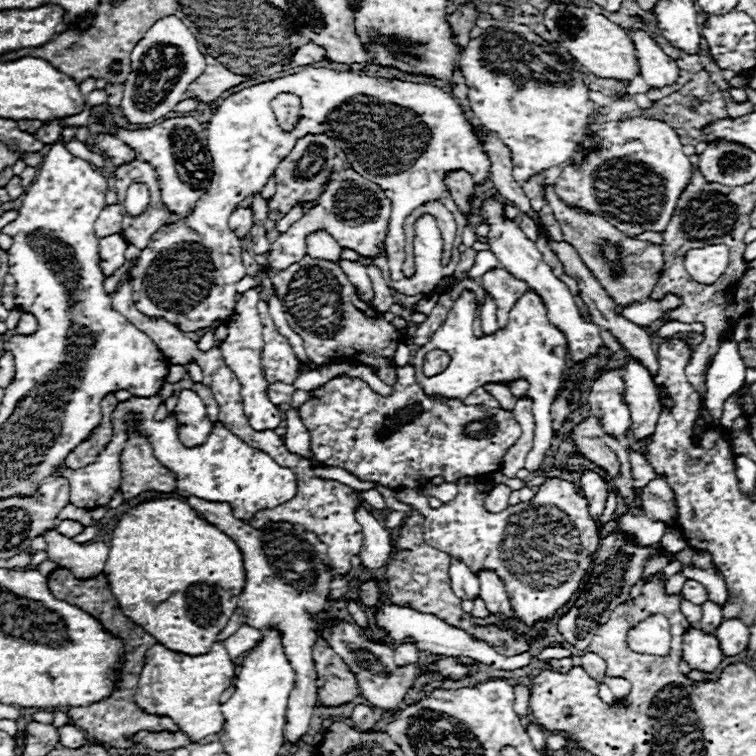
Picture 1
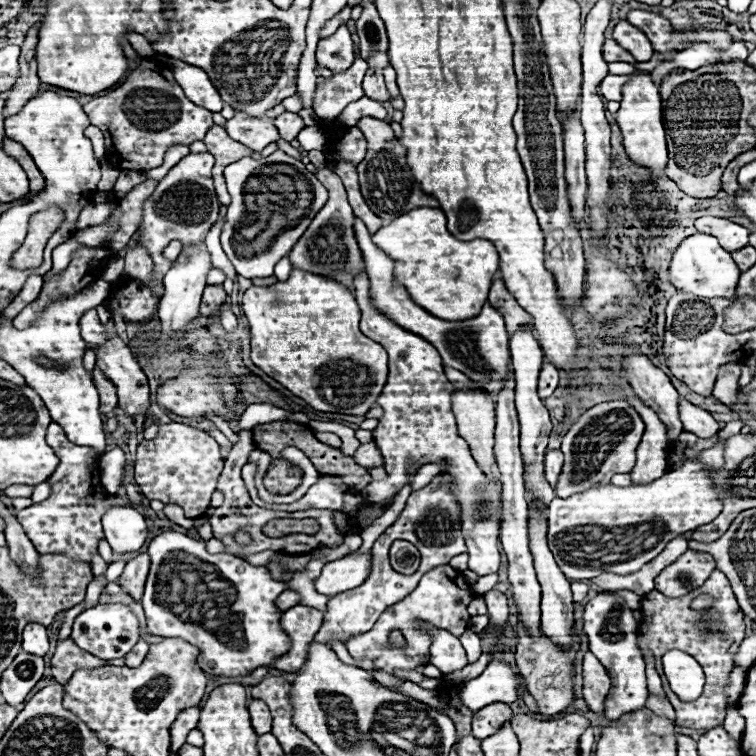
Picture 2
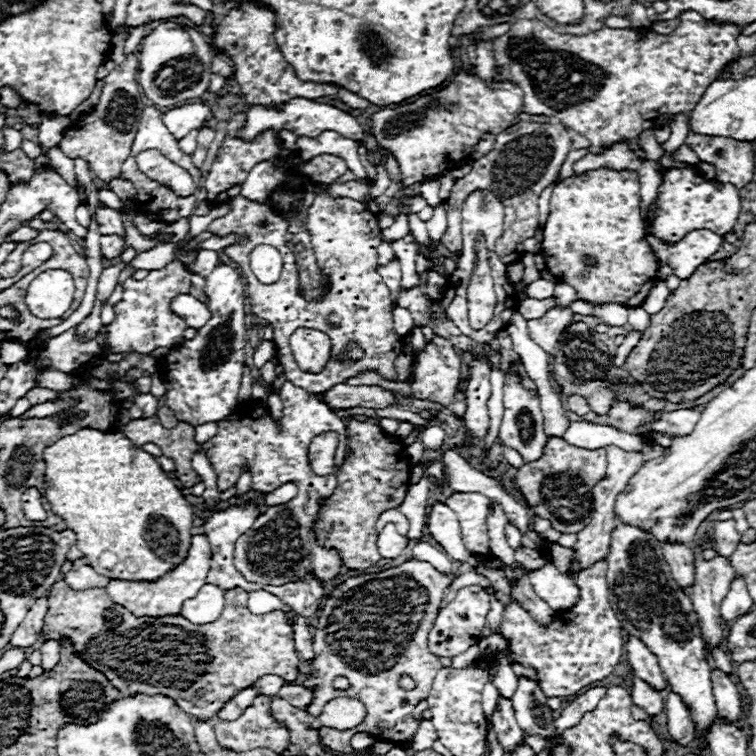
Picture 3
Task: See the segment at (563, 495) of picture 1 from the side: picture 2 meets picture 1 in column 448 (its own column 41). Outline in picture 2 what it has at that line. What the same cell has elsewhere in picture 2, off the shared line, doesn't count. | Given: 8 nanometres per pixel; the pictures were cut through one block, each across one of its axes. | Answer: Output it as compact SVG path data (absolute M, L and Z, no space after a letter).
M58 424L48 426L46 442L60 456L58 468L46 480L52 488L50 496L44 502L24 508L16 514L16 518L40 554L64 554L72 560L92 562L92 556L98 554L98 542L104 538L102 516L110 510L110 506L130 508L130 500L106 494L98 478L100 454L94 452L94 448L70 444Z

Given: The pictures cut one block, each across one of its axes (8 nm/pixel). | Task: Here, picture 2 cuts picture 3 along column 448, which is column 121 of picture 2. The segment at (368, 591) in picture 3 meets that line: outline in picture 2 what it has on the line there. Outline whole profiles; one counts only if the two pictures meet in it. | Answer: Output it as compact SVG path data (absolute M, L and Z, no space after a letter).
M144 552L132 560L126 562L122 576L118 578L120 586L134 598L140 600L142 592L144 592L144 584L146 584L146 576L148 576L148 568L150 568L150 556Z

